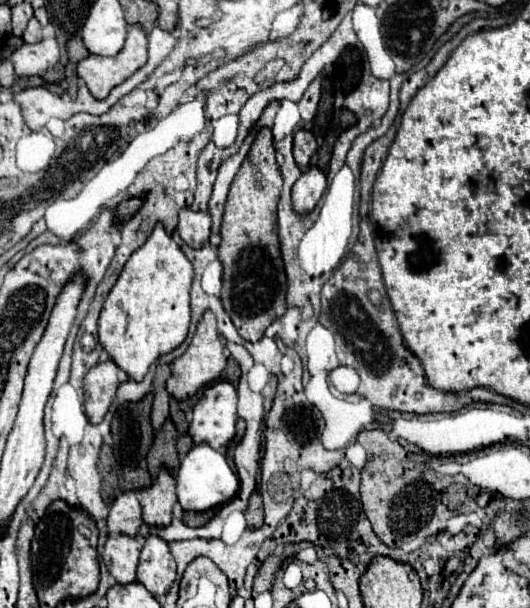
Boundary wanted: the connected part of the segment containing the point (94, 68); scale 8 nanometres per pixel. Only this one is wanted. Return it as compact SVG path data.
M133 24L129 26L125 46L117 56L105 58L91 54L79 62L77 72L79 78L83 78L83 82L87 84L89 92L95 98L105 100L113 86L125 82L141 66L145 66L145 62L147 62L147 34L139 24Z

